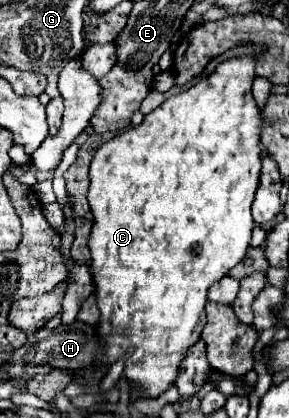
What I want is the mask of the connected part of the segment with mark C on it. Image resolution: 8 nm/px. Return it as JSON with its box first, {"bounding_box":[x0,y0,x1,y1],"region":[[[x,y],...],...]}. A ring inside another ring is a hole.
{"bounding_box":[89,57,263,399],"region":[[[241,57],[225,61],[217,67],[217,71],[205,79],[201,79],[197,85],[193,85],[189,91],[183,91],[179,95],[169,97],[161,107],[145,115],[143,123],[139,127],[129,127],[111,141],[103,143],[91,161],[91,187],[89,187],[89,205],[93,213],[93,229],[89,237],[89,251],[91,251],[91,275],[95,283],[95,295],[97,295],[97,307],[99,307],[99,327],[97,335],[103,341],[103,349],[97,351],[95,363],[99,365],[111,365],[121,355],[129,355],[125,359],[123,375],[127,381],[143,391],[143,397],[157,399],[161,393],[165,393],[171,385],[175,385],[179,367],[185,359],[185,353],[191,345],[199,341],[201,329],[205,325],[205,303],[207,303],[207,291],[209,287],[225,277],[229,269],[233,269],[247,253],[251,231],[255,227],[251,217],[251,201],[255,195],[255,189],[259,187],[259,169],[261,169],[261,145],[259,135],[263,129],[263,115],[257,103],[251,97],[251,83],[255,79],[255,57]]]}

